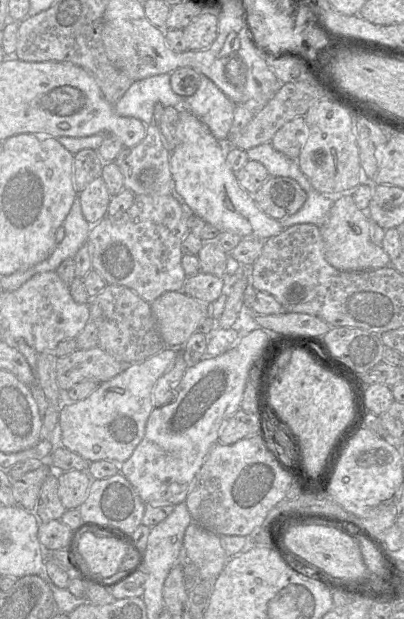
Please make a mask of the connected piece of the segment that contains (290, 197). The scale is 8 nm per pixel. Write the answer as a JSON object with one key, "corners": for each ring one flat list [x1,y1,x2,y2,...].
{"corners":[[271,176,252,196,259,209,276,220,298,212,307,198,307,194,295,180]]}

